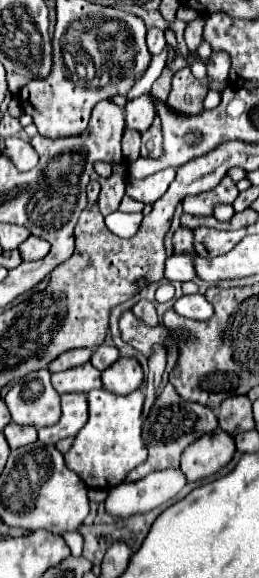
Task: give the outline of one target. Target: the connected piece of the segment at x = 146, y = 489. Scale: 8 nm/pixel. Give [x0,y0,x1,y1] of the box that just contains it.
[106,469,186,519]

